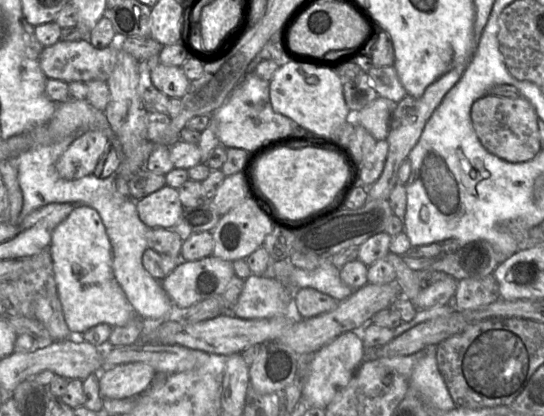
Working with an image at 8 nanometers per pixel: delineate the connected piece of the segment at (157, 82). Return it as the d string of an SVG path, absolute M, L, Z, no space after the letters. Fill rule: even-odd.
M159 64L150 73L152 84L169 98L183 98L191 81L181 67Z

